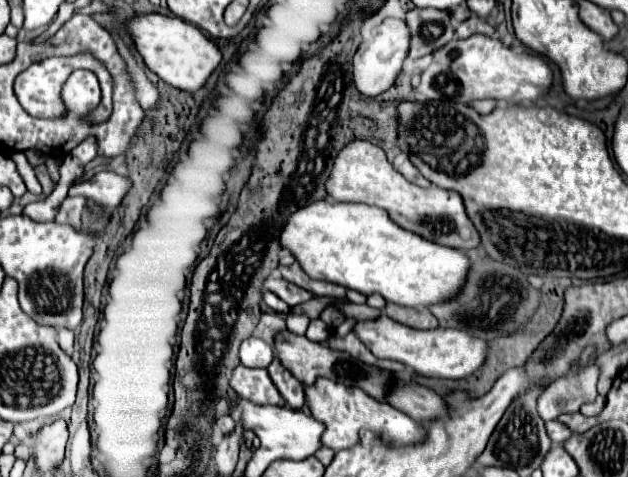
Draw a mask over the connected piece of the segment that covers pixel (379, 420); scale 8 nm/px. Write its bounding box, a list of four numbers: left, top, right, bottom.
[305,379,425,451]

